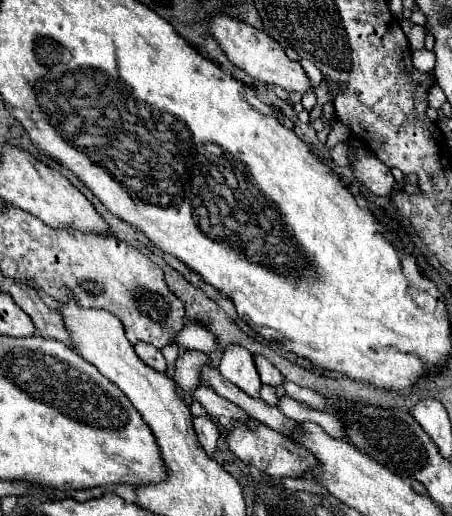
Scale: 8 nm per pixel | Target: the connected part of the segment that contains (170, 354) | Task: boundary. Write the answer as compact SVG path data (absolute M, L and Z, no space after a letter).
M168 345L168 347L162 349L162 355L164 355L166 367L168 367L166 373L172 377L172 375L174 375L174 363L176 363L176 359L178 359L178 355L180 355L180 349L178 349L176 345Z

